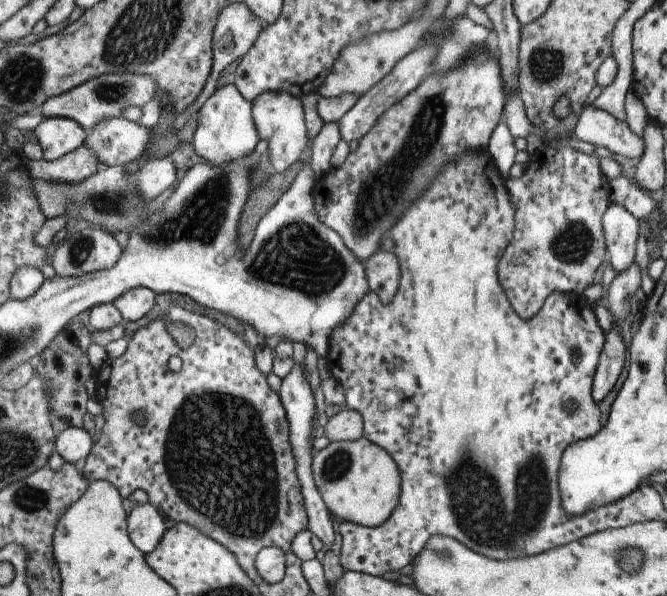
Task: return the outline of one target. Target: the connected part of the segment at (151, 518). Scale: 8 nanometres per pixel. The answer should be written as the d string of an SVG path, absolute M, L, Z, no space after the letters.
M134 503L126 516L126 529L131 544L144 555L152 552L165 532L161 514L149 503Z

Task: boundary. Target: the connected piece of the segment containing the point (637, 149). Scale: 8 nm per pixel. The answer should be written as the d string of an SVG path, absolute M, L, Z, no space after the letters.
M593 104L582 108L571 134L577 140L603 147L623 158L640 158L644 151L642 137L631 132L625 121L613 118Z

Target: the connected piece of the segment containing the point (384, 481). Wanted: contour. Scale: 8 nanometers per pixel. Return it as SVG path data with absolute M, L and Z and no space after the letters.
M362 436L352 441L329 441L323 449L313 452L310 467L325 508L341 521L376 527L389 518L397 504L400 474L396 464L388 452Z

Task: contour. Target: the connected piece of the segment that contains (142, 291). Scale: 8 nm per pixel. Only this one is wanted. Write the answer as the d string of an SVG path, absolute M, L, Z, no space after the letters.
M137 287L119 295L112 304L119 311L123 322L135 321L155 306L155 295L147 287Z

